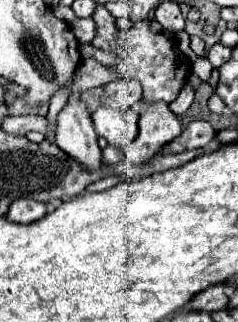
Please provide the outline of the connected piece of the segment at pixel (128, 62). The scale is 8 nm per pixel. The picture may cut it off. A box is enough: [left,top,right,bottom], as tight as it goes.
[112,20,192,102]

